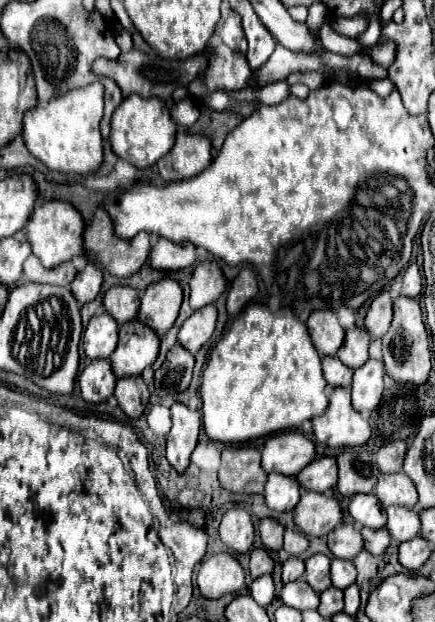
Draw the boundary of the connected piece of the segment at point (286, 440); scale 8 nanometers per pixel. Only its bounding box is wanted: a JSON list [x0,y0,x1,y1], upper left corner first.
[263,432,315,476]

